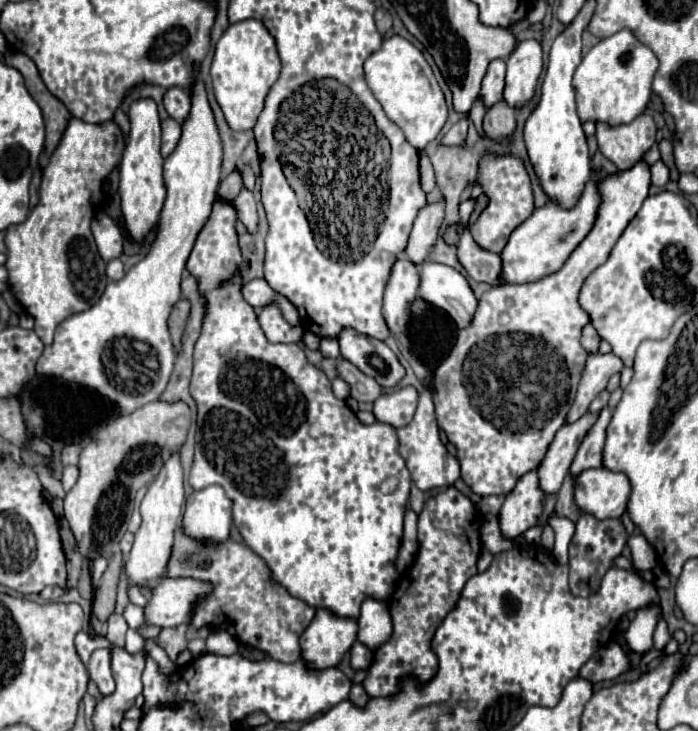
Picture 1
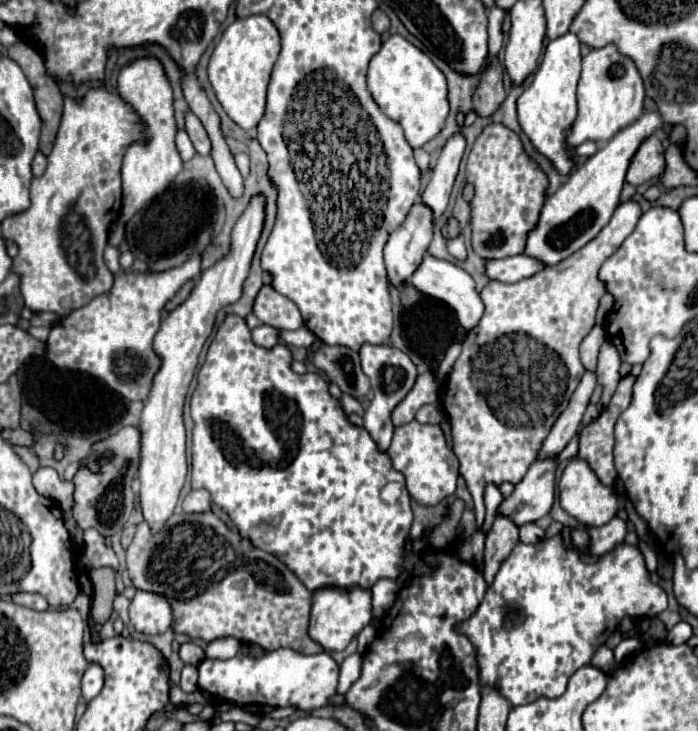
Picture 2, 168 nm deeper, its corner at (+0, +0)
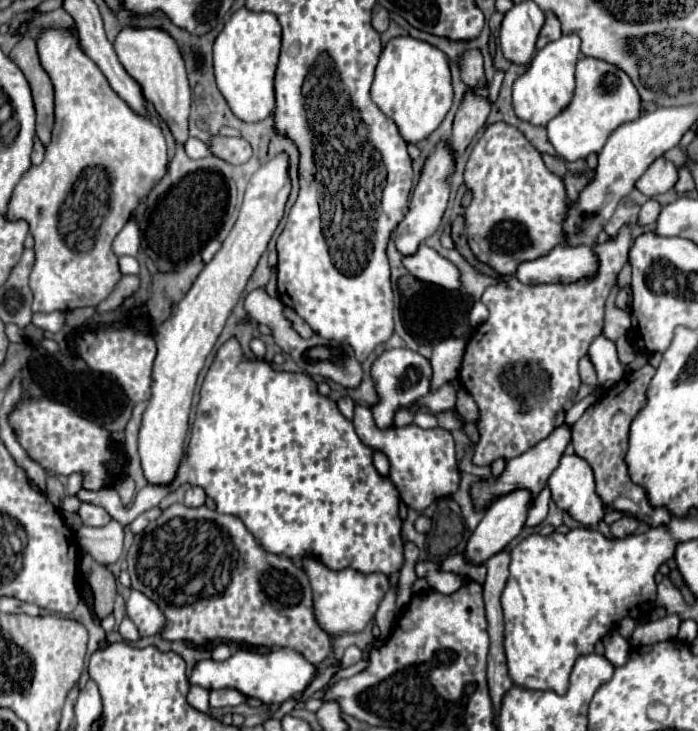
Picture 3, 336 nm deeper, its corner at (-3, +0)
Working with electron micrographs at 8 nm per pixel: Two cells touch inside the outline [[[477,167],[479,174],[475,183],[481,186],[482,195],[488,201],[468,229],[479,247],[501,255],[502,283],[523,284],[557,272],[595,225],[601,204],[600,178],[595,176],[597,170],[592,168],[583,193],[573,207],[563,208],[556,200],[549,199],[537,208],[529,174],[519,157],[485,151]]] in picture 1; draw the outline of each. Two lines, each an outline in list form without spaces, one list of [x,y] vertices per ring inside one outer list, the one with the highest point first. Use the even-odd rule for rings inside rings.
[[[485,151],[478,161],[477,183],[481,186],[488,201],[487,206],[476,222],[468,229],[475,243],[483,250],[500,254],[509,241],[510,234],[535,211],[534,194],[531,180],[524,162],[513,155],[497,155],[496,152]]]
[[[592,168],[591,176],[583,188],[583,193],[571,208],[563,208],[556,200],[551,200],[535,208],[531,216],[510,234],[505,249],[500,252],[502,258],[502,283],[523,284],[539,280],[557,272],[578,244],[587,237],[595,225],[599,205],[601,204],[600,178],[595,176]]]

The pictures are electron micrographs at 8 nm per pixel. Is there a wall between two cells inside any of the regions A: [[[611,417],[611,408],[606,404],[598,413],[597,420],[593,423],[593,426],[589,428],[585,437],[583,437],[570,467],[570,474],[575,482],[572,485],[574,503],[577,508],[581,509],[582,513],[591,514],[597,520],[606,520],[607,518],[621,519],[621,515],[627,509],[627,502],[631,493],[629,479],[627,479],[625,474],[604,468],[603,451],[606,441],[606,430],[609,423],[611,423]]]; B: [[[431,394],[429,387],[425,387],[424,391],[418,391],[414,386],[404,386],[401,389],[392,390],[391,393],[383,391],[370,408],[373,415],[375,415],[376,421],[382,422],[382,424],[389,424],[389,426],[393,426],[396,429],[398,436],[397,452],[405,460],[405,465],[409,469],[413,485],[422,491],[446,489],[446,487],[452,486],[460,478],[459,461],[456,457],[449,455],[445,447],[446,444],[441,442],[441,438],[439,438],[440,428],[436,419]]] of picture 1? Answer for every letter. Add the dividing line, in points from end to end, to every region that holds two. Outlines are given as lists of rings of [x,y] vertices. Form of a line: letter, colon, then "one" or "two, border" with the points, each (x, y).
A: two, border (603, 467), (588, 467), (573, 477)
B: two, border (420, 391), (412, 418), (406, 424), (395, 428)

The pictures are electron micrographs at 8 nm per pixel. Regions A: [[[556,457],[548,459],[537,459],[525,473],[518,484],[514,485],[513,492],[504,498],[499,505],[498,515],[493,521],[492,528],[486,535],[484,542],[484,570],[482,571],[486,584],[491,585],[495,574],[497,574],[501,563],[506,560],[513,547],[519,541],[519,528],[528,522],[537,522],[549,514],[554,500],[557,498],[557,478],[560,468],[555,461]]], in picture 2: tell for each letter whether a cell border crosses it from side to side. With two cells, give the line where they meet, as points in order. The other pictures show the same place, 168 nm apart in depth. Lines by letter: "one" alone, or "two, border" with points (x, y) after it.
A: two, border (499, 514), (507, 515), (519, 527)

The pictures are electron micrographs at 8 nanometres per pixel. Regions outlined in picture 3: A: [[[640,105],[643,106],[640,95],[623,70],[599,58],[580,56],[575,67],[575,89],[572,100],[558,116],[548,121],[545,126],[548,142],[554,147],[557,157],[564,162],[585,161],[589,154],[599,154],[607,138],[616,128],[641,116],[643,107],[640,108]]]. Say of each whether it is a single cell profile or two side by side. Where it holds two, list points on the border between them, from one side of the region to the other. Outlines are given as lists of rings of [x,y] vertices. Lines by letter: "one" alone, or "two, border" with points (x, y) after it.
A: one

